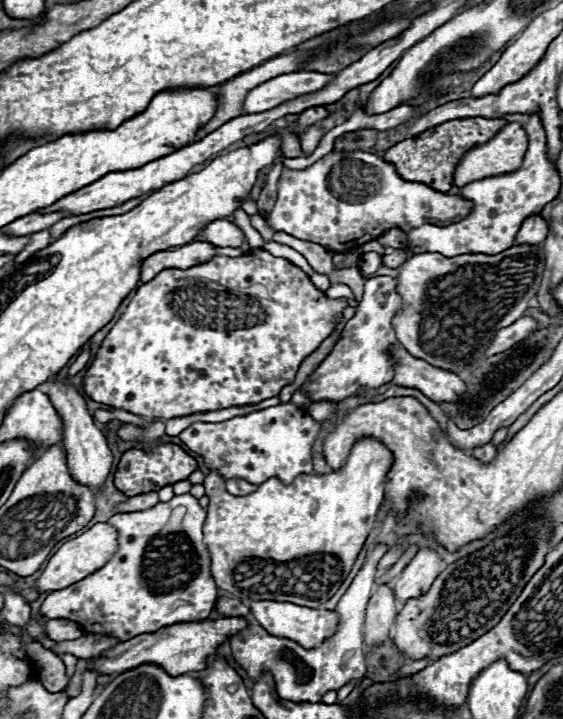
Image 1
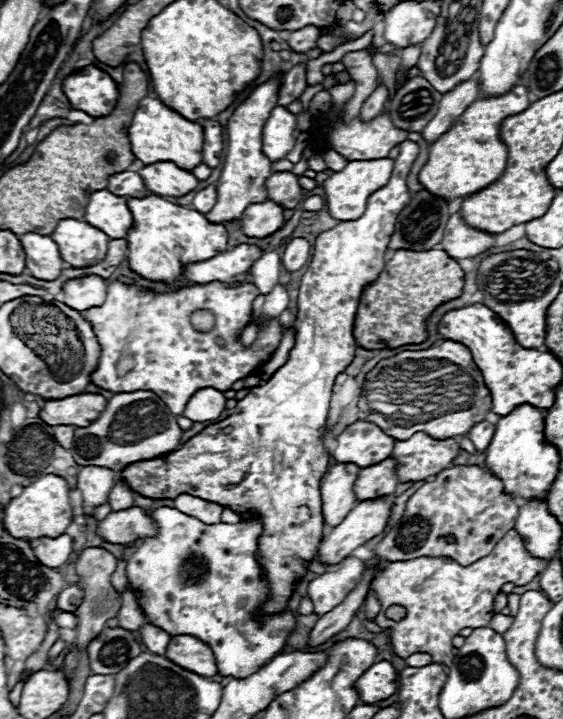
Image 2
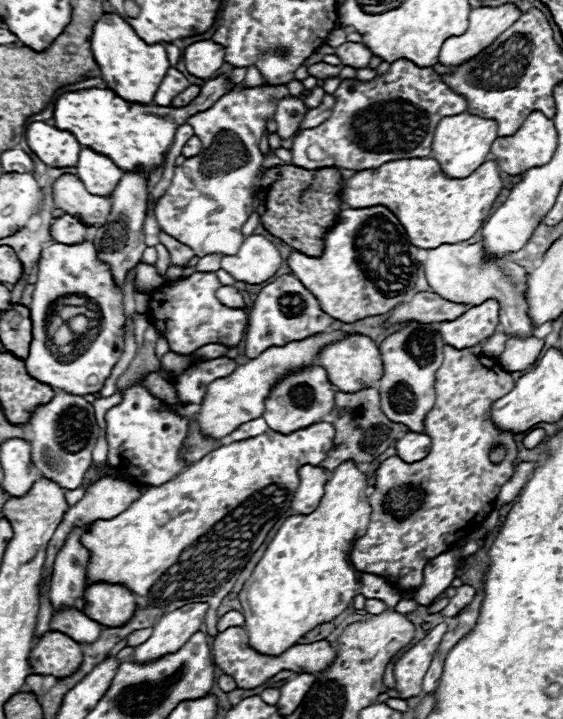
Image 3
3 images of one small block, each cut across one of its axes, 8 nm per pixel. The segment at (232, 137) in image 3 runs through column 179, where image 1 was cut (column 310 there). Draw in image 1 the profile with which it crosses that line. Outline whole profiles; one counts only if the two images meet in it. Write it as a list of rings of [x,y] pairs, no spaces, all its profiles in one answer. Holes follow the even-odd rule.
[[[358,150],[350,154],[330,152],[322,160],[304,170],[284,168],[278,180],[278,200],[266,220],[276,232],[286,232],[294,238],[316,242],[334,252],[346,252],[350,248],[358,248],[370,240],[376,240],[378,236],[382,236],[392,228],[410,232],[412,228],[424,224],[442,226],[444,222],[462,220],[472,212],[472,208],[474,208],[472,200],[466,200],[460,194],[436,192],[420,182],[408,182],[396,172],[396,168],[390,162],[382,160],[382,156]]]

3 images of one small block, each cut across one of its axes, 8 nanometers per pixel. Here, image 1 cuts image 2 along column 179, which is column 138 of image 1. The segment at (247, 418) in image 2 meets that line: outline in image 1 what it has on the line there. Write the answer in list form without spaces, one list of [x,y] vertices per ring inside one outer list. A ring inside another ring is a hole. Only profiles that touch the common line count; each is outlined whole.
[[[160,444],[152,452],[132,448],[122,454],[114,474],[114,484],[126,496],[140,496],[152,492],[152,484],[162,488],[166,484],[186,480],[194,470],[196,470],[196,460],[190,454],[186,454],[178,444]]]

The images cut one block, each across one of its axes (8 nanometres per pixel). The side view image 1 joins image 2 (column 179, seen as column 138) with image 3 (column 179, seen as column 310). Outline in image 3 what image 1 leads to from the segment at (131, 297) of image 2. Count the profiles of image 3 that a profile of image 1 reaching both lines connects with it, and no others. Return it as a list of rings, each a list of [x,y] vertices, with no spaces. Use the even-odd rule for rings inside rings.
[[[194,272],[190,278],[158,288],[152,294],[146,318],[160,330],[160,334],[166,336],[172,352],[194,354],[204,344],[224,344],[228,348],[236,348],[242,342],[248,314],[220,304],[216,298],[216,290],[220,286],[222,284],[214,272]]]

